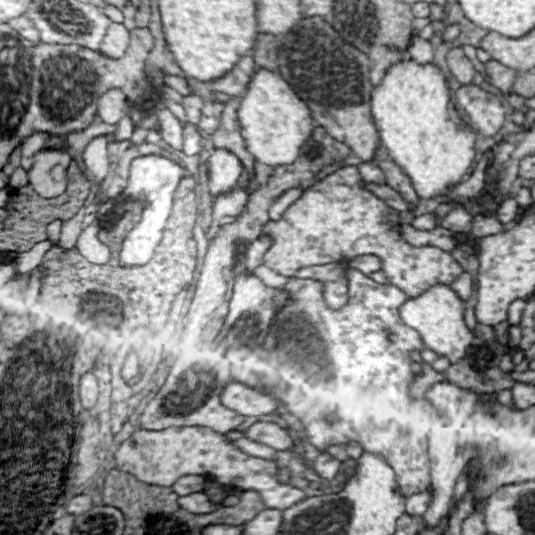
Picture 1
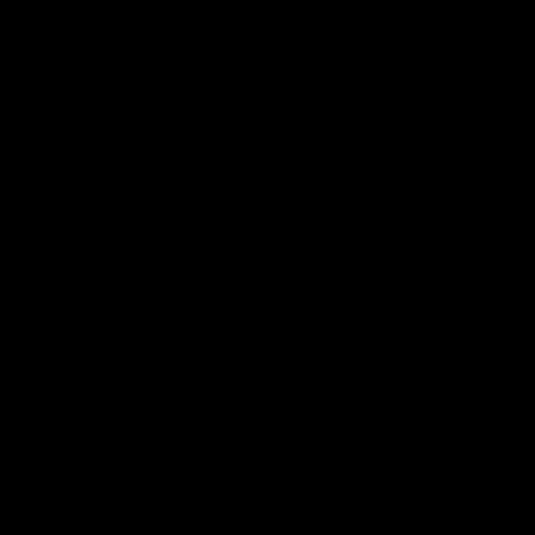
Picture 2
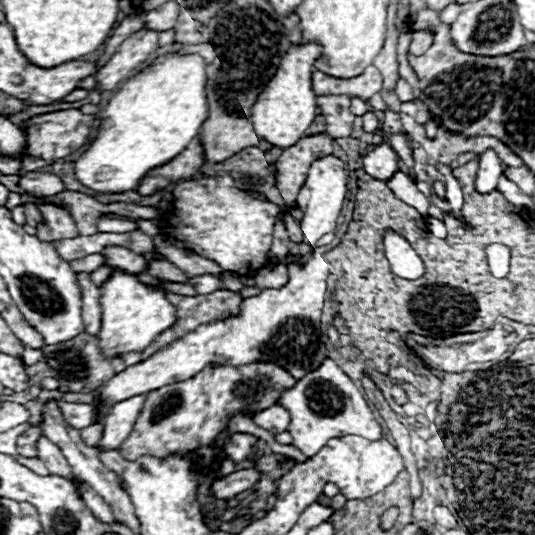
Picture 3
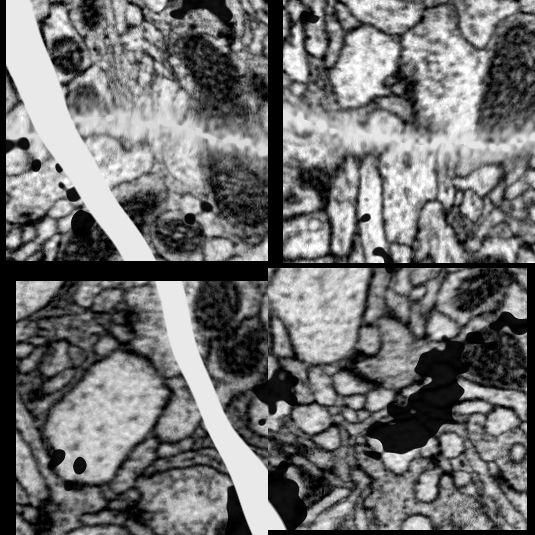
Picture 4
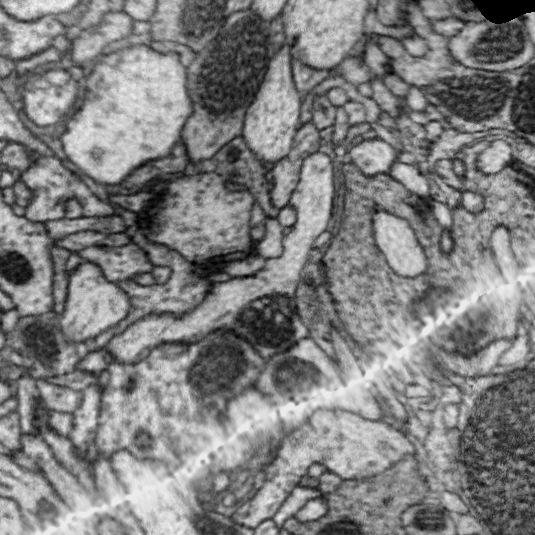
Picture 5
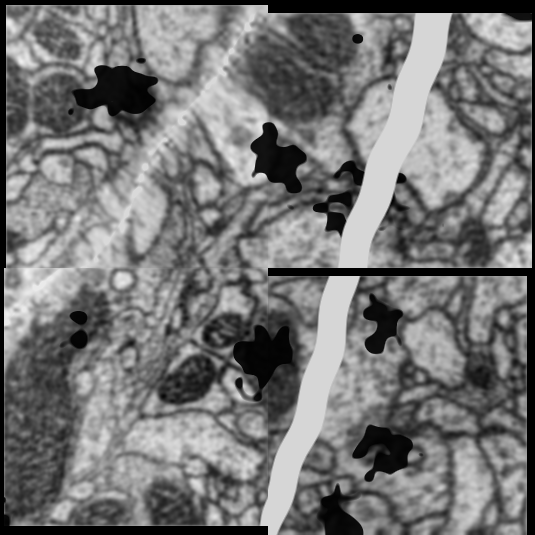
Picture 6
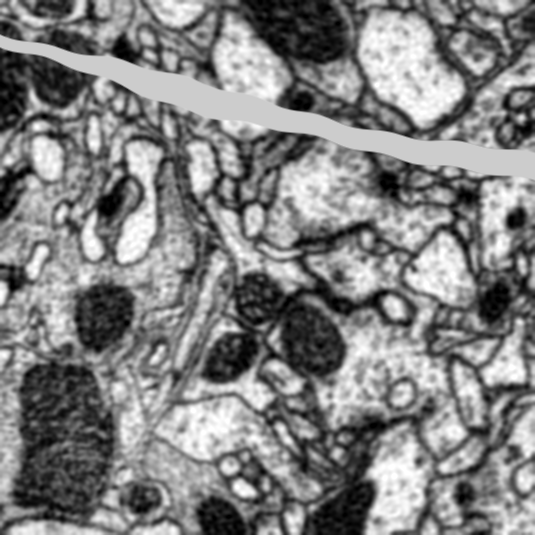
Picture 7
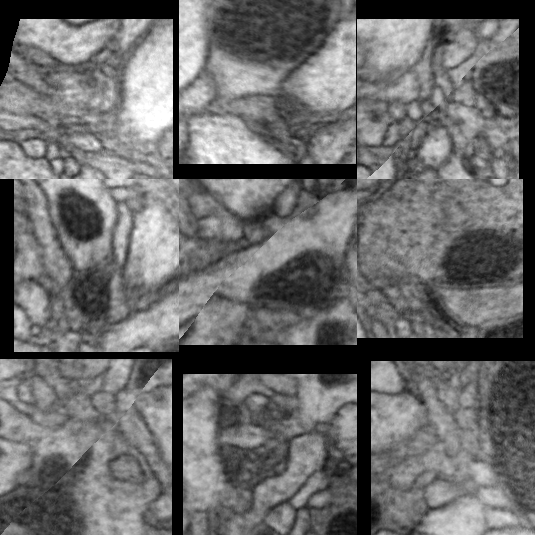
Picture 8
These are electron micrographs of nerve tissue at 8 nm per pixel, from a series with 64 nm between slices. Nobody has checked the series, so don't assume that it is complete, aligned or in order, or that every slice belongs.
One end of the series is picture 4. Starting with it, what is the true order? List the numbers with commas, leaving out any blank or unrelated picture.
4, 6, 1, 7, 5, 3, 8

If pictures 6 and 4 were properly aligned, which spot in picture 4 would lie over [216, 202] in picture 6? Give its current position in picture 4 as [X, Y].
[310, 439]

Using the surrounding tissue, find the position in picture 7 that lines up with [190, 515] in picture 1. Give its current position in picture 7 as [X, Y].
[232, 496]

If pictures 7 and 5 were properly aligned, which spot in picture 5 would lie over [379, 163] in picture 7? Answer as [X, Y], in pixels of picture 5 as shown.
[152, 203]

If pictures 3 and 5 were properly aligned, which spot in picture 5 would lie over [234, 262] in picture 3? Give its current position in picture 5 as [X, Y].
[201, 253]

